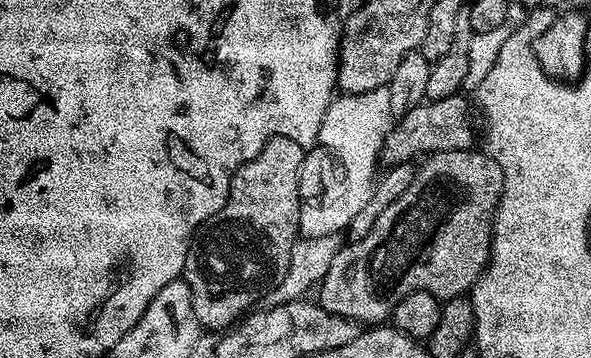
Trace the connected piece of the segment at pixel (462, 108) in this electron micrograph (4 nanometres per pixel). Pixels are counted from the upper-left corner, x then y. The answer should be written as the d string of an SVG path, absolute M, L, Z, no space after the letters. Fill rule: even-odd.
M464 95L443 97L437 101L425 100L423 103L415 105L413 109L409 109L393 124L381 147L379 160L385 166L400 167L406 163L403 161L412 161L419 153L431 155L459 149L471 149L478 141L478 129L477 126L476 129L472 126L472 115L474 117L469 98L467 101Z

